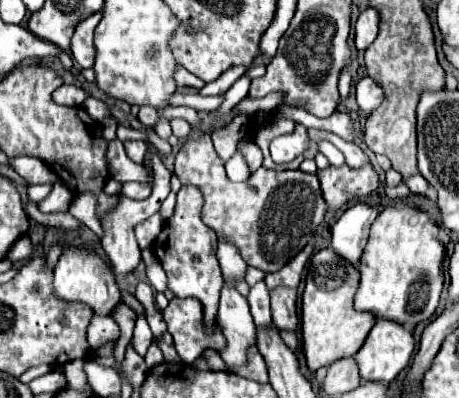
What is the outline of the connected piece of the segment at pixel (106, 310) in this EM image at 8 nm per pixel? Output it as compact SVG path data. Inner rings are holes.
M68 248L62 252L56 268L54 268L54 294L62 302L80 302L92 308L98 316L110 316L116 304L122 300L122 294L112 278L112 270L96 252Z

